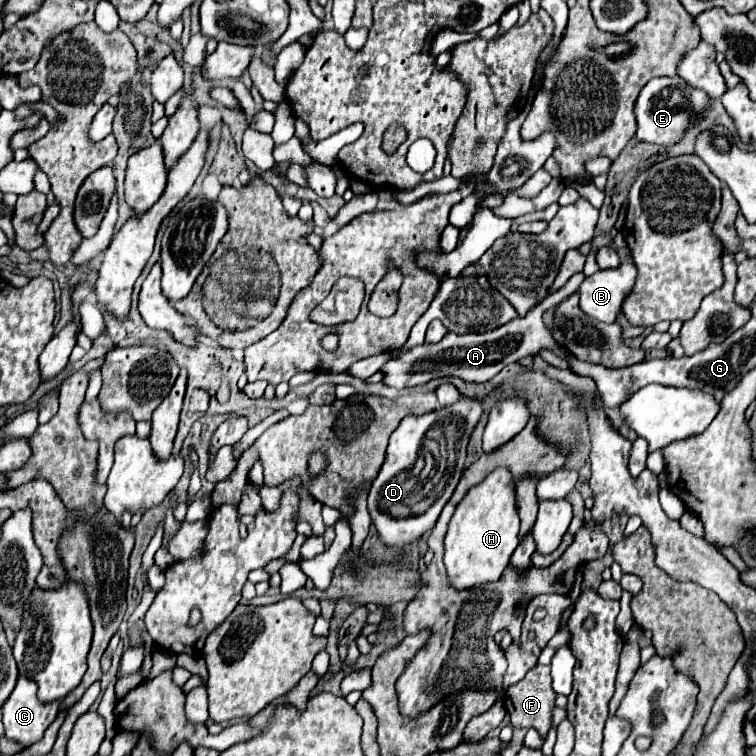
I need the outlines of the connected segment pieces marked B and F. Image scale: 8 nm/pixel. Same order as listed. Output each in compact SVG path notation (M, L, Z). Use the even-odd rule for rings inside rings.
M632 256L616 270L598 270L580 286L580 308L594 320L616 322L624 298L632 292L636 282L636 264Z
M536 664L528 674L514 686L506 690L504 708L512 718L516 728L534 728L542 738L550 730L554 690L550 678L550 666Z

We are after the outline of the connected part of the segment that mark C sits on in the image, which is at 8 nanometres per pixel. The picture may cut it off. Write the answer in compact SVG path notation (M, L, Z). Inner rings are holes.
M20 676L8 702L2 706L6 738L30 746L42 740L44 730L56 720L60 702L44 704L36 696L36 682Z

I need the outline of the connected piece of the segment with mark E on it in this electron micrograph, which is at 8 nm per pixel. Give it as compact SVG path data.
M664 76L664 78L652 78L640 92L634 114L636 114L636 134L634 138L638 142L648 142L656 146L670 148L678 142L682 142L686 130L690 126L696 126L704 112L712 106L712 98L704 94L704 90L696 90L688 86L680 76Z

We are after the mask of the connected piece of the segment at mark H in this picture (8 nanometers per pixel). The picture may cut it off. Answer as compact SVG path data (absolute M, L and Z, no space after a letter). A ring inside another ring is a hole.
M496 468L480 484L472 486L456 506L456 512L448 524L444 554L444 566L454 588L466 590L472 586L494 582L508 566L510 556L518 546L520 530L516 486L512 482L514 478L510 470Z

